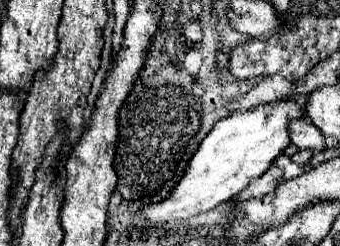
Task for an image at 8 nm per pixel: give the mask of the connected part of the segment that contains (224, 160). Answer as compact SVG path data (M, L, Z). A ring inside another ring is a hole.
M277 101L217 121L209 135L199 143L187 163L185 175L171 189L171 193L157 203L141 207L137 215L145 219L147 225L155 227L169 221L189 219L197 213L211 211L221 203L233 201L253 179L261 177L273 159L289 145L287 121L295 117L301 117L301 105L297 101Z

